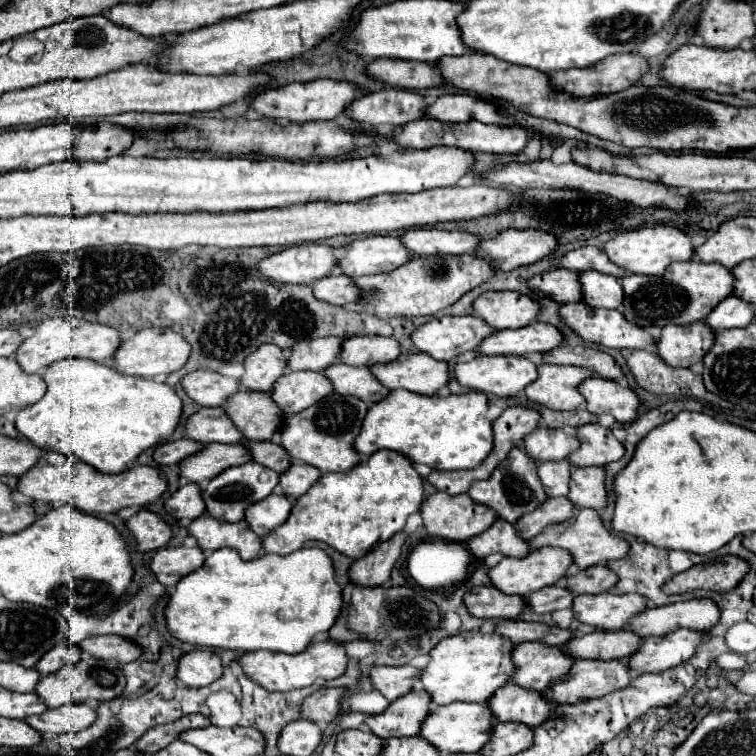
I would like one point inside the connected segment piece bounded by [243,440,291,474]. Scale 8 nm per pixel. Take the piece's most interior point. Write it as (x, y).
(269, 454)

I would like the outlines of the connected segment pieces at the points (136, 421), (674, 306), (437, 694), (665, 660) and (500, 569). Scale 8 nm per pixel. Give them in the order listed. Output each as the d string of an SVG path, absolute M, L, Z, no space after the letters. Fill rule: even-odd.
M93 360L53 362L45 368L43 380L47 384L45 396L39 402L25 406L17 412L15 428L25 438L29 438L33 446L83 460L85 464L93 466L95 470L101 470L103 474L123 472L127 466L135 462L135 458L143 450L167 442L181 418L183 404L171 386L137 376L121 376L115 374L113 368L107 368Z
M697 260L687 262L673 262L665 274L659 276L625 276L621 280L623 284L623 316L641 326L667 326L667 324L693 324L705 318L709 310L721 302L721 298L729 296L729 290L733 290L733 276L717 264L703 264Z
M461 632L455 636L447 636L429 652L431 660L425 668L421 668L419 686L423 686L423 690L431 696L431 702L435 704L451 704L451 702L485 704L489 700L489 694L493 694L497 686L503 686L513 674L511 662L513 648L515 646L499 634Z
M673 630L665 636L645 638L637 650L627 658L627 666L637 674L655 674L669 670L695 654L697 642L703 642L707 636L695 630Z
M541 548L541 550L533 550L529 552L525 558L503 558L495 568L491 568L487 572L491 584L501 590L503 594L517 594L517 596L527 596L531 592L537 592L545 586L553 586L557 580L561 580L569 566L573 564L571 554L567 550L559 550L559 548Z

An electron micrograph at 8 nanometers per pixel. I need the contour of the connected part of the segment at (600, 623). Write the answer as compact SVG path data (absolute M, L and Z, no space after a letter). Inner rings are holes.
M577 594L571 608L583 624L599 630L621 630L637 610L647 608L647 600L639 594Z

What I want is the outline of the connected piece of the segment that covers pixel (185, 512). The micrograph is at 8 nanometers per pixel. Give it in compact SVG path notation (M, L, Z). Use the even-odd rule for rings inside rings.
M183 484L177 492L173 492L163 508L177 520L195 520L205 514L205 502L201 502L201 486L197 484Z

